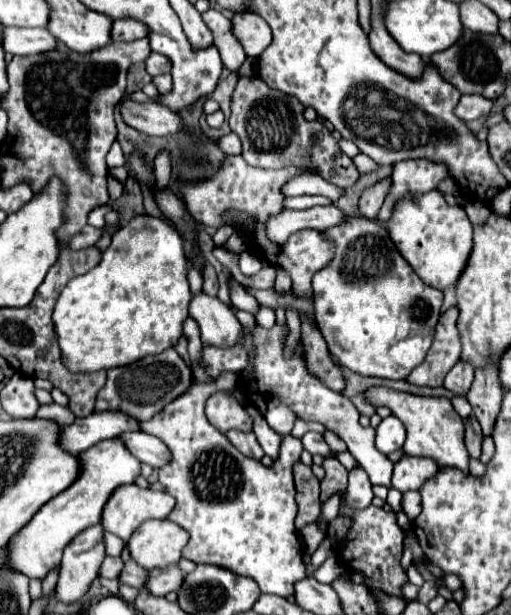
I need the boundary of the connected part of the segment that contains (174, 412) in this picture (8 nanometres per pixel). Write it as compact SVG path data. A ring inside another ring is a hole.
M224 371L213 384L195 384L183 396L173 400L173 404L167 404L151 420L141 422L139 430L161 438L171 452L171 460L159 470L159 482L165 486L165 492L175 496L177 500L173 512L167 518L183 526L191 536L187 546L183 548L183 556L197 564L217 564L229 568L235 574L251 576L259 584L263 594L277 594L289 598L295 594L295 582L305 578L305 564L301 560L303 544L299 540L299 532L293 526L297 504L291 472L291 468L301 460L303 446L301 440L285 436L279 458L273 462L273 466L267 468L259 460L243 456L223 432L213 428L203 412L207 398L211 396L211 392L233 389L238 384L237 375L230 371Z

